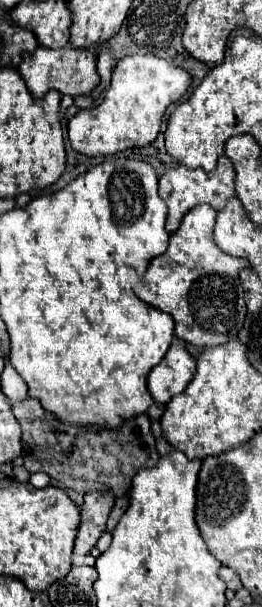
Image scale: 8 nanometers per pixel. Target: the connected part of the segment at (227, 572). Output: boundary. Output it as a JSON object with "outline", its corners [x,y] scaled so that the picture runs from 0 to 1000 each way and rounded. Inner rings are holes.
{"outline":[[[851,932],[851,936],[836,939],[836,949],[859,956],[866,969],[882,969],[882,972],[912,972],[912,969],[920,969],[920,952],[905,949],[905,942],[897,942],[889,936]]]}

